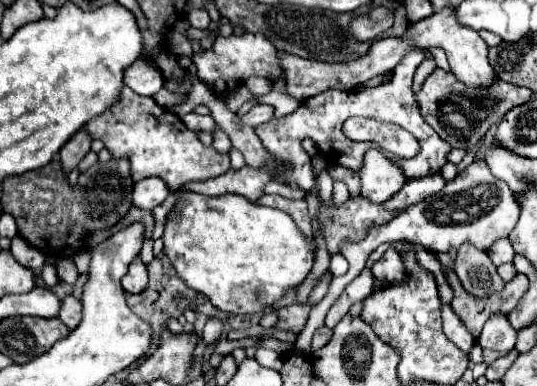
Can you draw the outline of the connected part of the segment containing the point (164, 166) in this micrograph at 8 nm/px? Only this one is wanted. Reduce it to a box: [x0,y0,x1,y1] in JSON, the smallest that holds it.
[90,87,230,191]

